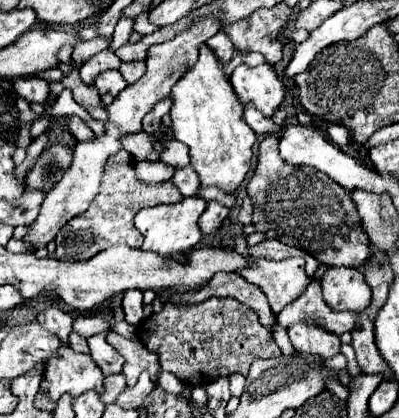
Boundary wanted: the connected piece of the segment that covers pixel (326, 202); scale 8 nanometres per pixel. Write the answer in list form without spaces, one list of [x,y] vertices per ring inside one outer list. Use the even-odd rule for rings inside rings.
[[[265,136],[259,144],[257,168],[247,184],[253,202],[253,224],[267,238],[303,248],[327,266],[357,268],[369,256],[369,238],[363,232],[361,218],[351,196],[343,186],[315,168],[291,166],[279,156],[279,136]]]

